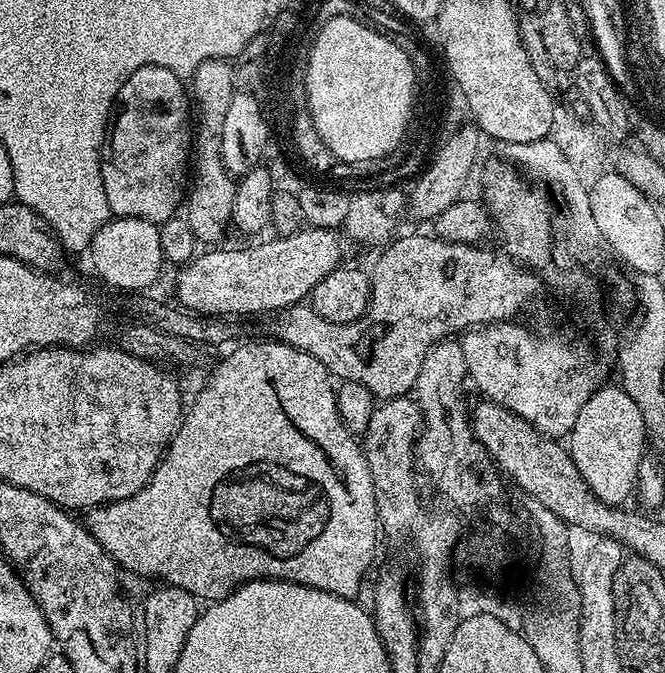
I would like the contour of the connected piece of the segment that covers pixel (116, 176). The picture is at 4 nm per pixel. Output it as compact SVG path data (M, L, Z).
M142 66L142 70L134 70L134 74L126 78L116 96L114 115L100 154L102 186L106 186L108 211L113 217L129 216L161 222L170 219L179 204L181 207L186 192L186 173L190 168L190 145L194 140L193 133L188 133L188 108L190 112L185 81L166 70L166 66Z

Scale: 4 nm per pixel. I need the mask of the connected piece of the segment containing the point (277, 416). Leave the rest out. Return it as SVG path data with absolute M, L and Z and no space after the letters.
M265 338L257 344L233 347L228 357L217 366L208 385L196 396L192 409L183 413L180 427L168 445L156 473L138 494L130 498L101 504L87 513L88 533L108 551L112 559L125 573L137 572L140 576L161 576L165 585L180 587L200 602L215 602L226 598L235 588L249 580L292 580L318 590L326 590L335 596L359 597L360 583L376 556L378 519L375 506L374 482L370 466L364 457L361 441L344 425L338 414L334 378L309 352L298 350L279 340Z

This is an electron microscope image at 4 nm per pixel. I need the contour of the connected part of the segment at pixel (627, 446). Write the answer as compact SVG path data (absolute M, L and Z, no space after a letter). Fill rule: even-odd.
M597 387L591 398L578 410L578 418L574 418L574 426L566 437L566 447L572 455L574 466L578 466L578 474L586 482L592 493L600 499L603 504L609 506L620 506L625 503L624 499L630 497L637 491L637 480L639 479L639 464L646 455L646 433L642 422L642 413L638 411L638 405L626 394L623 388Z

